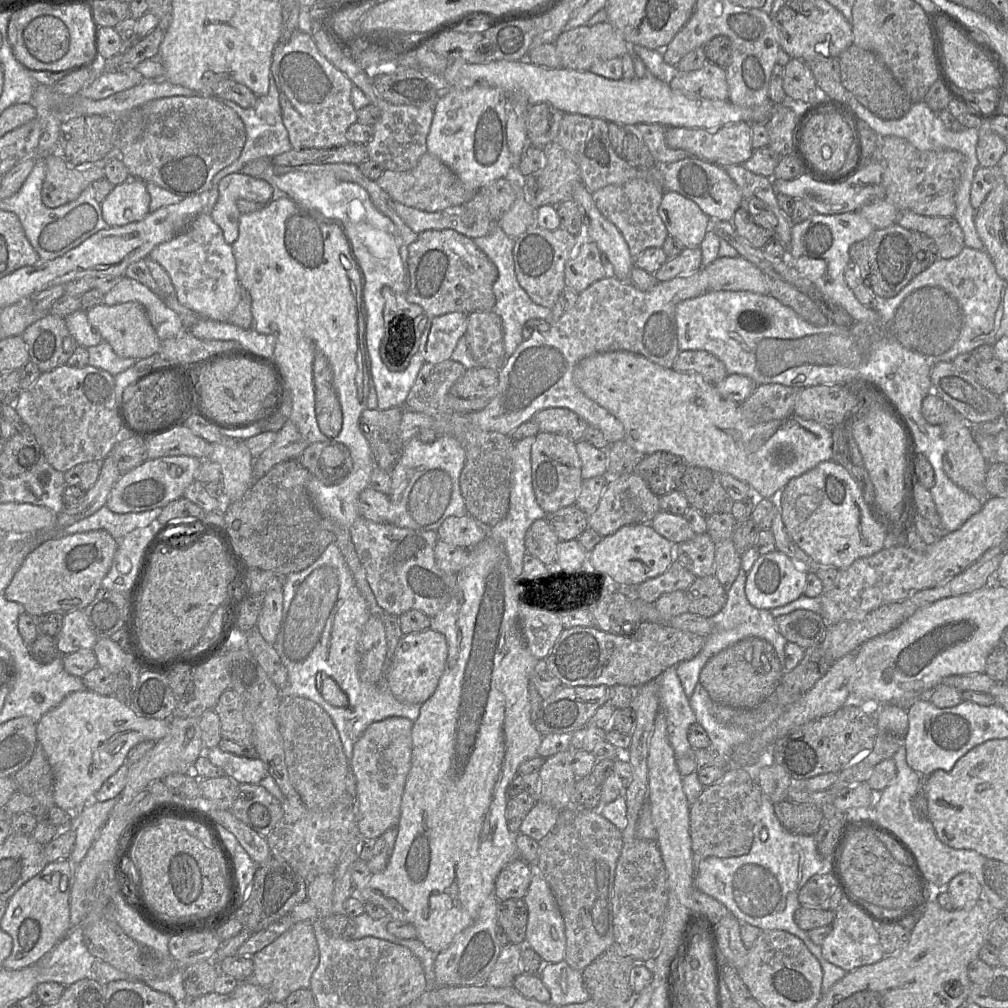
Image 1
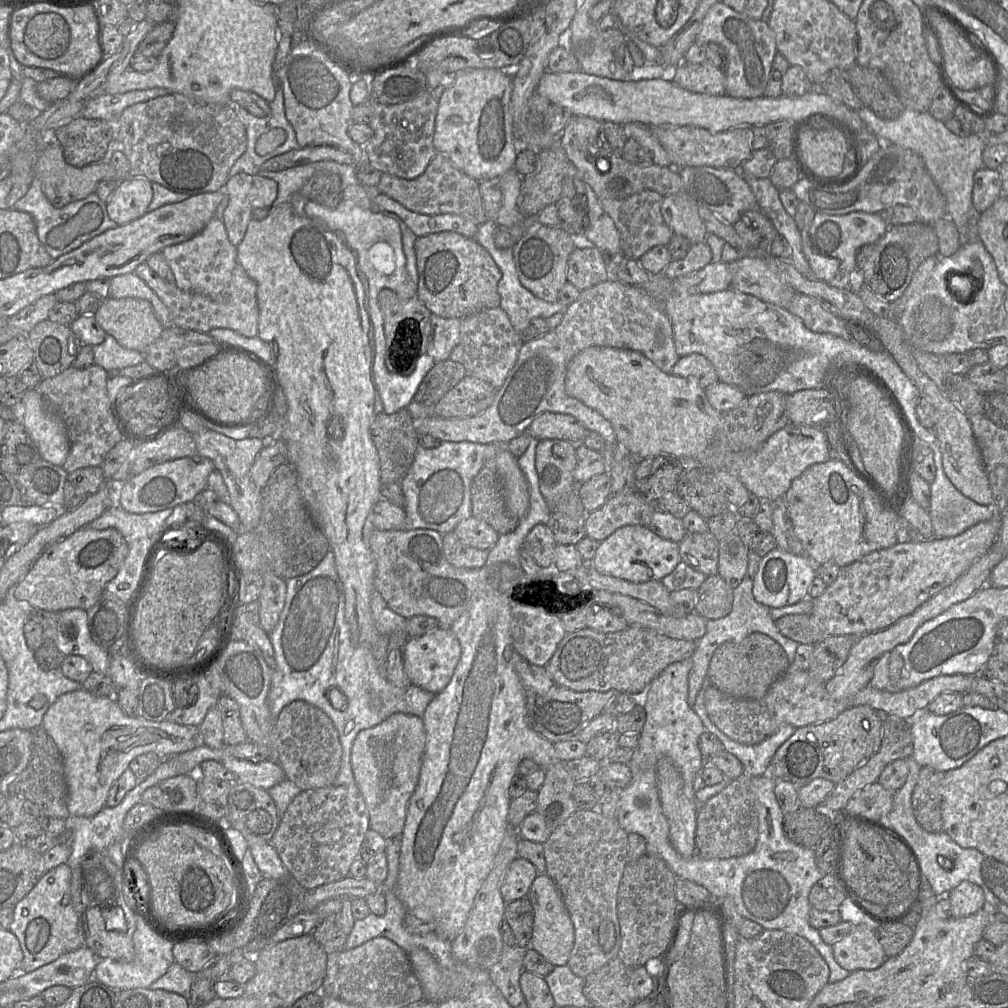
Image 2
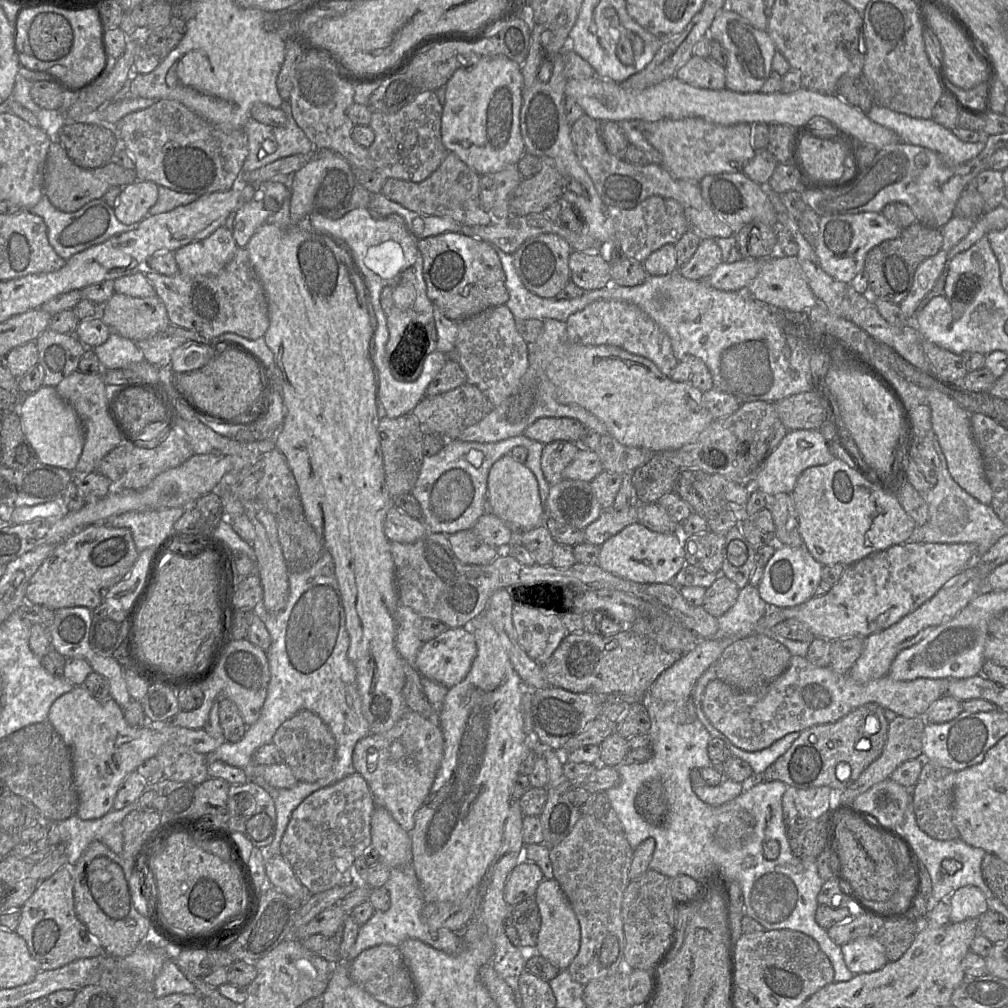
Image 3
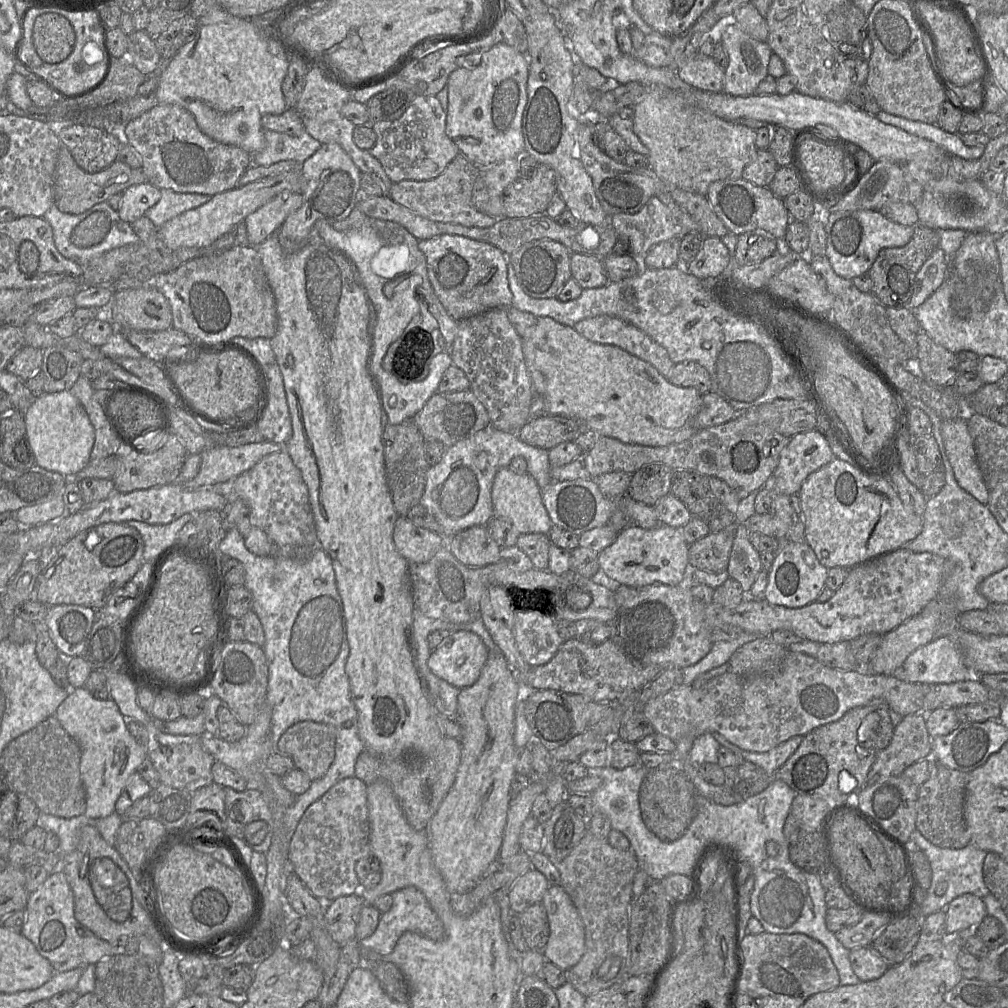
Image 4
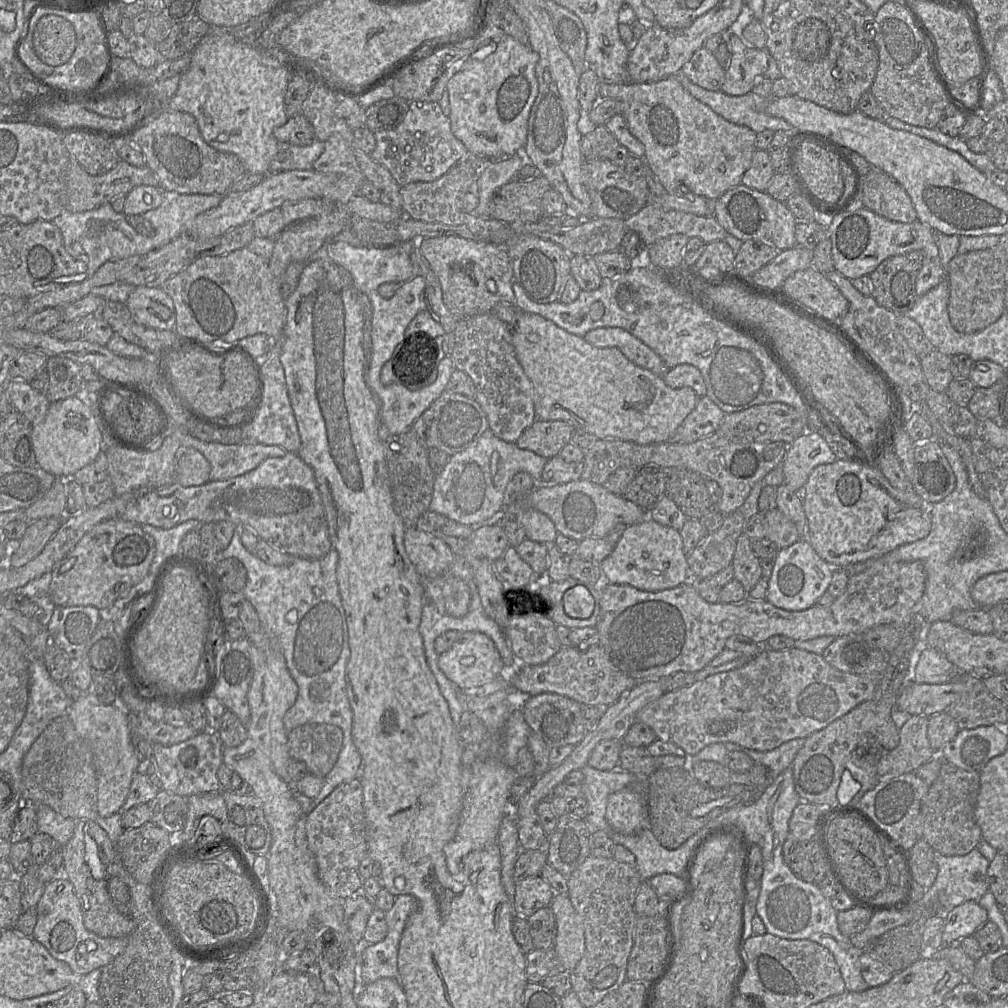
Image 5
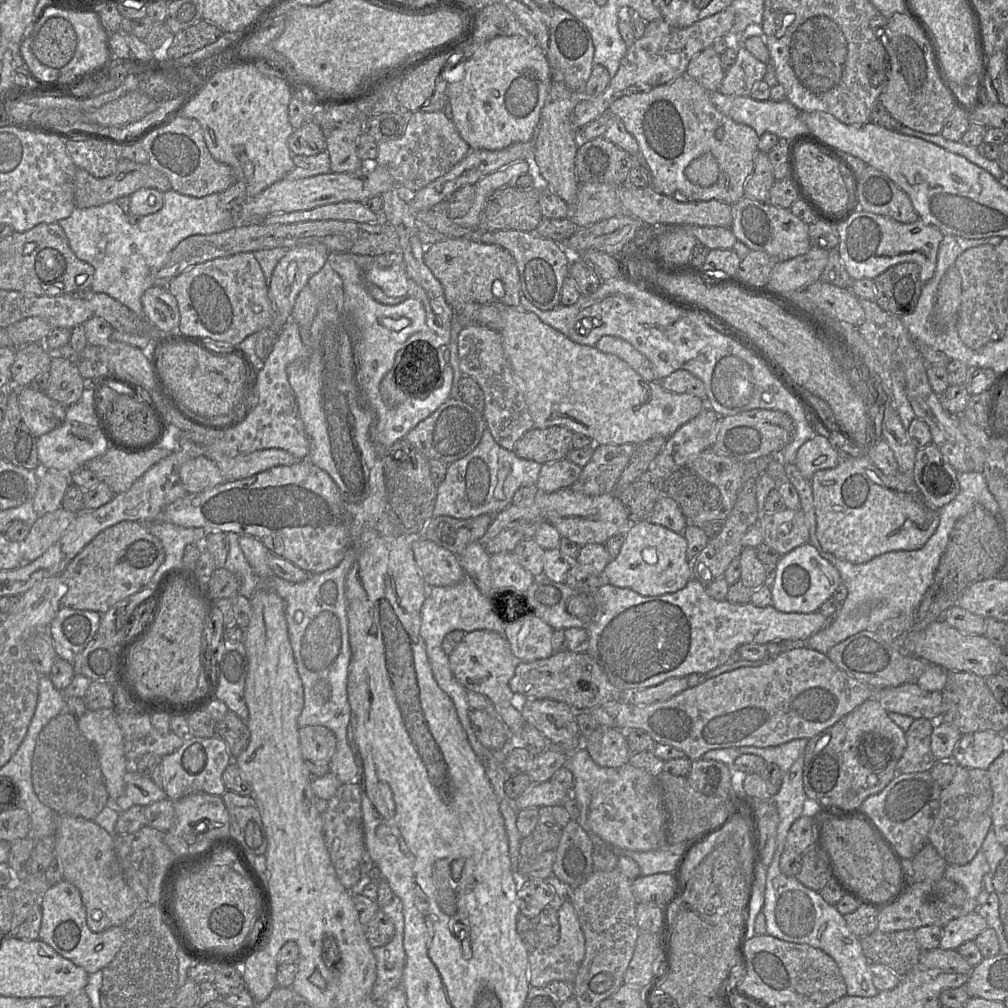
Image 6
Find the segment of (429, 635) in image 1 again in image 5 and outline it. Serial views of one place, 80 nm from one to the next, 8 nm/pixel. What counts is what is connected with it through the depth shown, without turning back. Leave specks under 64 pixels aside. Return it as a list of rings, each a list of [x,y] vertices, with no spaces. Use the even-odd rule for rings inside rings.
[[[460,632],[452,646],[439,655],[438,665],[450,681],[466,692],[480,689],[507,673],[494,642],[481,632]]]

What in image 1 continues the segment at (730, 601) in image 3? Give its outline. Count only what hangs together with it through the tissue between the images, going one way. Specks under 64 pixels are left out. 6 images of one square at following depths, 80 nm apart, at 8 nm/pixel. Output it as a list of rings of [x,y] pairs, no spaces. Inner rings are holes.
[[[716,576],[697,577],[686,590],[689,598],[689,612],[706,618],[718,614],[725,606],[727,592]]]

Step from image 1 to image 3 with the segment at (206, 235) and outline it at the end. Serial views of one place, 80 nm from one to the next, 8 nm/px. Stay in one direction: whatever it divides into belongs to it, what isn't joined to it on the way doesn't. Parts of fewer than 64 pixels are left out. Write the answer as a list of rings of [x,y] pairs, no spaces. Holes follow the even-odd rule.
[[[225,226],[211,235],[174,251],[179,271],[189,275],[218,274],[234,256],[238,246]]]

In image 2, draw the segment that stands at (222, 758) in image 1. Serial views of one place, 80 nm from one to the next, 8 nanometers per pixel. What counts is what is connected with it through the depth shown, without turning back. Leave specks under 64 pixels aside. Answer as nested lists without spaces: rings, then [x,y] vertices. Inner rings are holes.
[[[226,755],[221,763],[236,775],[239,782],[249,783],[266,791],[287,779],[284,769],[278,762],[265,760],[253,763]]]

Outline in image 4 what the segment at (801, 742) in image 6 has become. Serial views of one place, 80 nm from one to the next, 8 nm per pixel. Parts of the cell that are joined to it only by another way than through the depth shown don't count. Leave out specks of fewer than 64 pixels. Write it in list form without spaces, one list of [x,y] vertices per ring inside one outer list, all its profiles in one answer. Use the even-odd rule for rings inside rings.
[[[712,732],[711,734],[721,746],[724,746],[732,752],[741,755],[744,760],[750,761],[762,767],[768,775],[773,774],[788,760],[788,758],[799,747],[804,737],[796,735],[767,752],[756,753],[741,749],[740,747],[728,741],[718,732]]]

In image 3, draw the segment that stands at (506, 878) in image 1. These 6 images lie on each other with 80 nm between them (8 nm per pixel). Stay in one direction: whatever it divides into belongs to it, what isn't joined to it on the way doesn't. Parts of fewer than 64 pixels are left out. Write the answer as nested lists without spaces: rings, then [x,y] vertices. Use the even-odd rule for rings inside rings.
[[[522,859],[514,867],[506,881],[504,887],[505,901],[513,906],[528,898],[534,898],[537,887],[544,878],[538,865]]]

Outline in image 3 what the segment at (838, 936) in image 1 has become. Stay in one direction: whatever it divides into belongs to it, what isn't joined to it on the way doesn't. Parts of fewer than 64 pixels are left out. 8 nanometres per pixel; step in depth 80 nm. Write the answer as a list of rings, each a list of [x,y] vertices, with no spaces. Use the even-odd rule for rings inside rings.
[[[873,936],[857,938],[841,946],[848,969],[854,974],[871,973],[888,963],[885,951]]]

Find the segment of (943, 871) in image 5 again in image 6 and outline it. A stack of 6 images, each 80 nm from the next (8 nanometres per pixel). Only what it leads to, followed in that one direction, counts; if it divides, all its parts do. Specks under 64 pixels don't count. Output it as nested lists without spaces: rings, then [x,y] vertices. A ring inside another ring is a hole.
[[[979,850],[966,865],[947,865],[944,877],[963,887],[971,898],[978,899],[982,891],[983,877],[989,872],[987,859],[983,851]]]

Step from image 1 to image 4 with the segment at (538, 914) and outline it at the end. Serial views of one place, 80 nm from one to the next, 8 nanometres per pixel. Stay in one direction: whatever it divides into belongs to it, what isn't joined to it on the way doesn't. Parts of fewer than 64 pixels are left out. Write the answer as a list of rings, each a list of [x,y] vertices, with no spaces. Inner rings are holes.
[[[550,885],[541,902],[547,912],[549,939],[543,951],[547,961],[567,971],[575,966],[585,951],[584,924],[569,895],[561,885]]]

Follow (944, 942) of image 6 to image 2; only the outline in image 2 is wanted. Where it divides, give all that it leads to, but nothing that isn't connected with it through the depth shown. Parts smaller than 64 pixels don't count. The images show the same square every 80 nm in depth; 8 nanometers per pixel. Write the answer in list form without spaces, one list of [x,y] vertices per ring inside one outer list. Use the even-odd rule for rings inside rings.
[[[969,881],[961,882],[945,896],[950,901],[950,915],[954,918],[968,917],[985,907],[983,890],[980,886]]]

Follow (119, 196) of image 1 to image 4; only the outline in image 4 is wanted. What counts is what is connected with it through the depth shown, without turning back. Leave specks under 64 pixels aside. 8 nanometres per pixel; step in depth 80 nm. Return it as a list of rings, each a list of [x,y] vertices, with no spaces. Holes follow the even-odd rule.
[[[151,183],[131,185],[122,192],[121,204],[117,210],[119,217],[131,224],[153,207],[160,197],[161,190]],[[143,197],[146,198],[145,202],[142,201]]]

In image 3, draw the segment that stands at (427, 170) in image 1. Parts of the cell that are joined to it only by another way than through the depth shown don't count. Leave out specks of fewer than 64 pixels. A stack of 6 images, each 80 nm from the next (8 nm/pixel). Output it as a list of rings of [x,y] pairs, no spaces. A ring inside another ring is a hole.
[[[448,152],[440,166],[425,180],[415,183],[387,178],[381,193],[403,207],[421,214],[449,217],[464,226],[487,226],[495,220],[490,211],[482,208],[479,200],[480,175],[466,165],[457,155]]]

